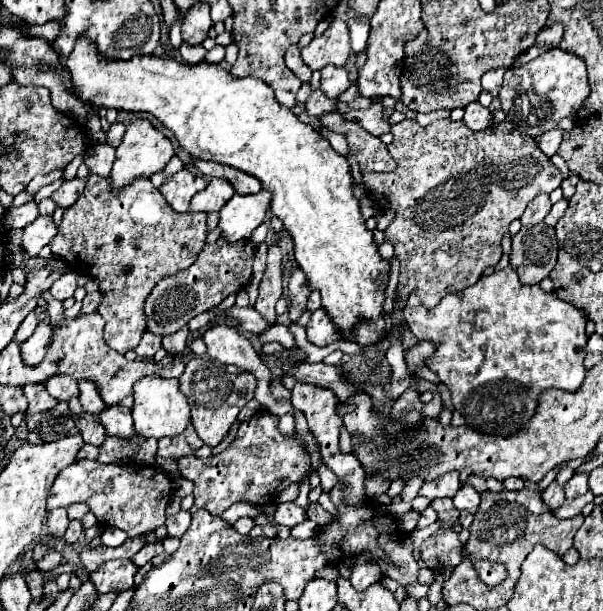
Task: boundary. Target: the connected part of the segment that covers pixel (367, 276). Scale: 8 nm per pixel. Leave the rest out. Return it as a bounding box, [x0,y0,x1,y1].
[59,38,389,346]

